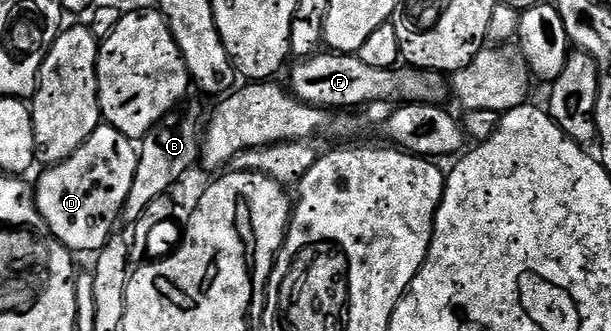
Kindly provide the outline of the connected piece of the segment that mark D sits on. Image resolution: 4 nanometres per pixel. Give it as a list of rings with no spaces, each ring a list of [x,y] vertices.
[[[101,125],[94,129],[92,136],[73,155],[66,157],[66,161],[51,164],[44,169],[40,180],[34,183],[36,208],[38,213],[42,213],[46,225],[54,233],[54,237],[58,237],[58,241],[62,241],[62,245],[66,245],[68,250],[73,253],[79,253],[79,251],[99,253],[103,250],[121,222],[139,161],[140,152],[133,140],[118,133],[118,129]]]

